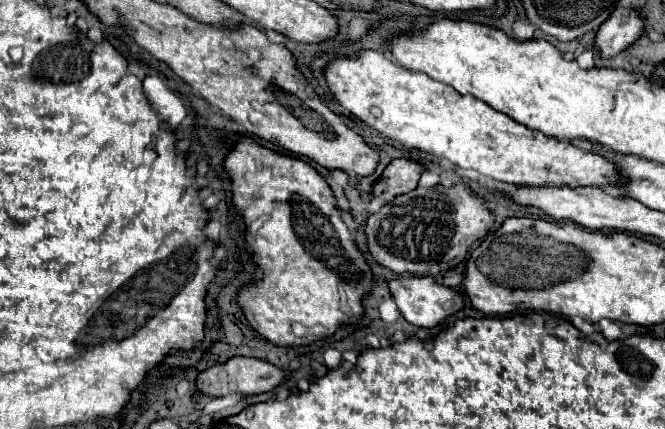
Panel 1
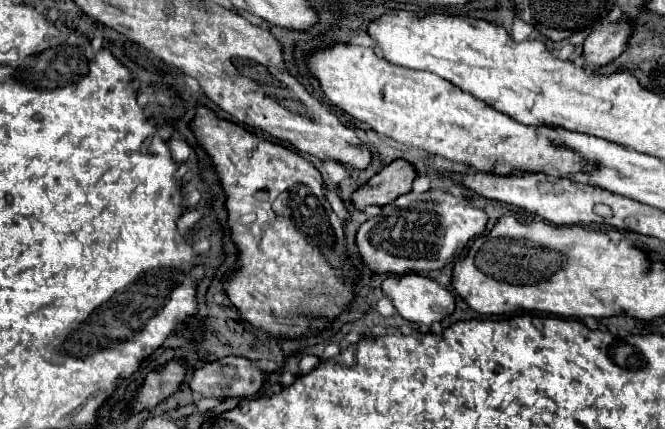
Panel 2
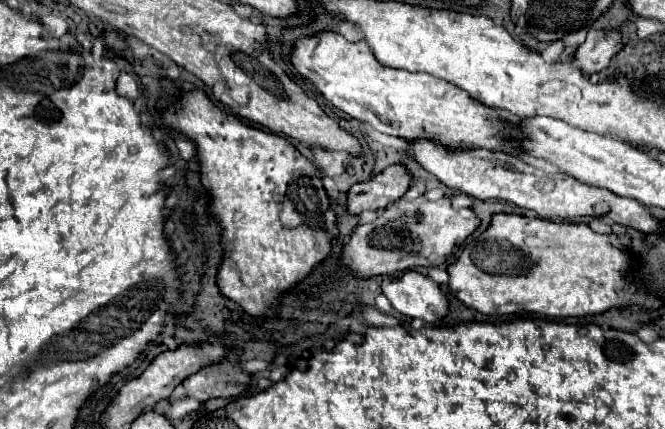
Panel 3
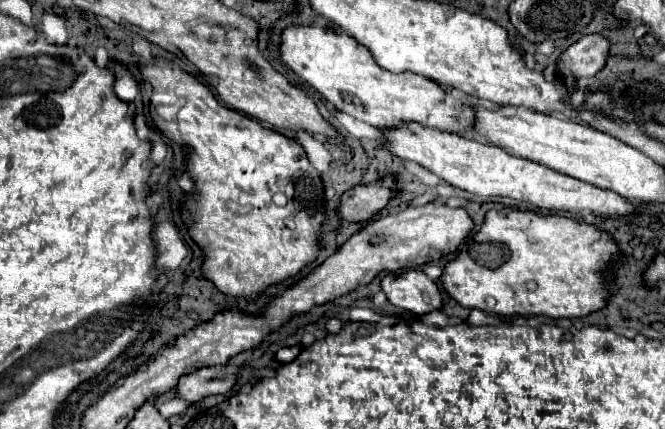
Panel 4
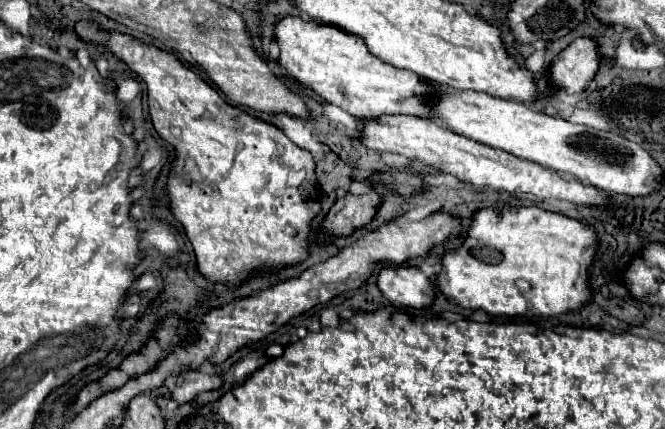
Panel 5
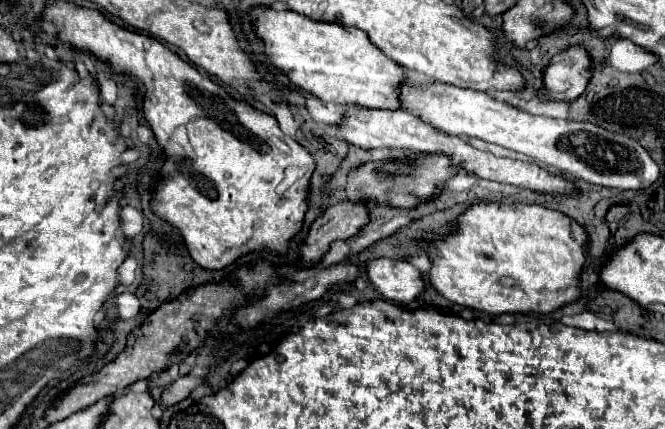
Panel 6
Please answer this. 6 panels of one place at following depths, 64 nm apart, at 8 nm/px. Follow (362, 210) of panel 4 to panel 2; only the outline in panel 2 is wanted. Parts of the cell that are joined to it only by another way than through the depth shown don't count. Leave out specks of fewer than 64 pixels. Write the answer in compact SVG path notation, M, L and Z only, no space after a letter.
M394 160L392 164L384 166L374 178L362 184L358 190L354 190L352 204L358 210L364 210L370 204L372 206L390 204L398 196L410 192L414 178L416 178L416 170L410 162Z

